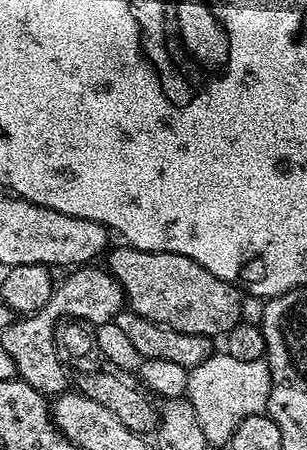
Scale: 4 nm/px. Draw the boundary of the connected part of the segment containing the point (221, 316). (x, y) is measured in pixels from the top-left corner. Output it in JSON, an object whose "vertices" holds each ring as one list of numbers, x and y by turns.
{"vertices":[[126,243,120,246,120,249,112,248,106,254,105,265,123,288,130,312,182,333,212,339,222,338,234,325,240,324,243,301,239,298,240,290,232,282,217,279,213,271,205,271,201,263,185,255,150,253,132,249]]}

